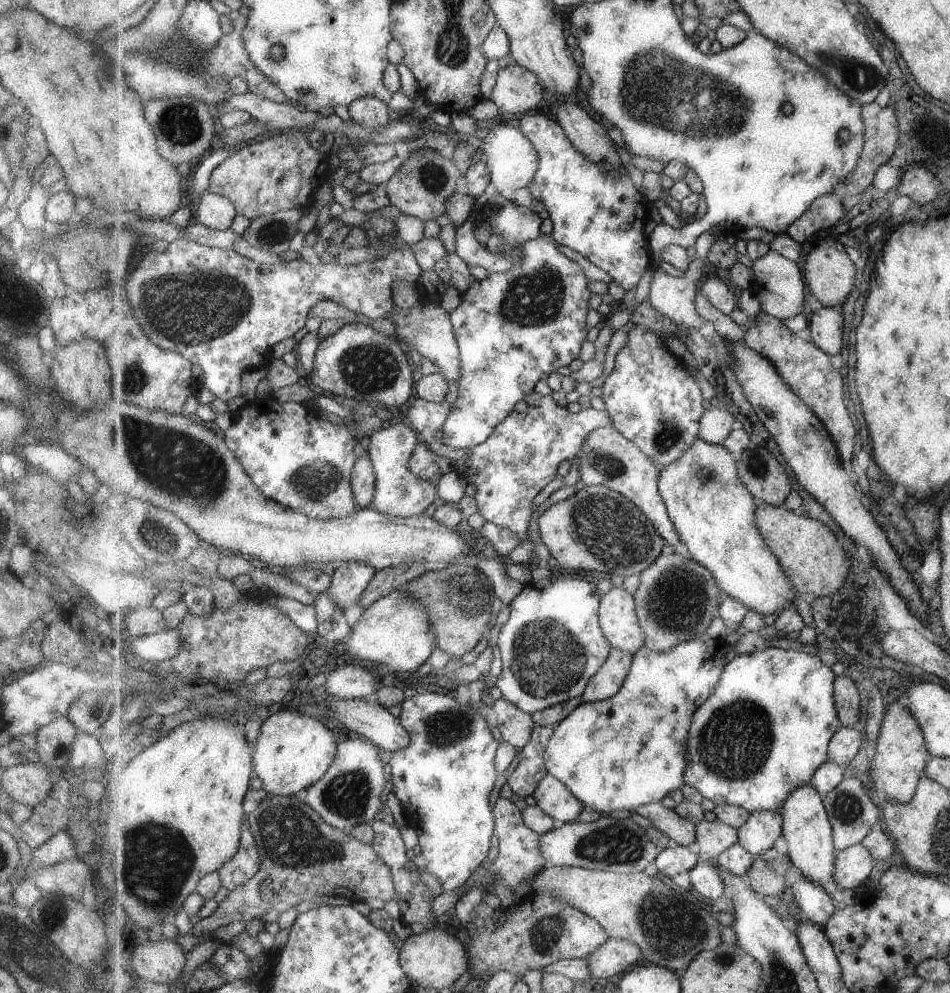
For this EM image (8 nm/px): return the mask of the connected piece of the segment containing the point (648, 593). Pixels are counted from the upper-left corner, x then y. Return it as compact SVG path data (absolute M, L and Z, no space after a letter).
M678 553L659 555L646 571L639 574L639 586L634 592L640 623L646 632L645 647L665 652L677 644L707 633L712 620L719 614L717 600L723 595L714 576L697 561L686 559Z

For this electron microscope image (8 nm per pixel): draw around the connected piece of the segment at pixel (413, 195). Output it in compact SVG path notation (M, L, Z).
M419 148L417 151L421 156L409 156L408 161L387 183L392 204L406 215L421 219L424 224L427 221L439 220L443 216L449 218L447 199L456 193L457 180L464 176L462 167L453 160L443 158L439 151L429 148Z

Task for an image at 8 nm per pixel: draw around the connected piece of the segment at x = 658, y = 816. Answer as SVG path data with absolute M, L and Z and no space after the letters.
M661 801L637 808L636 812L648 818L651 824L662 830L674 844L691 846L696 842L699 822L684 819L677 811L665 808Z

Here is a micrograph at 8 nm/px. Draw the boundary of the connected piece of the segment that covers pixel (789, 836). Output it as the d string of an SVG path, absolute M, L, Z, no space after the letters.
M812 782L796 788L781 810L784 820L784 838L789 845L789 857L792 864L799 868L805 878L825 889L835 900L846 905L855 902L856 892L845 888L835 876L836 853L834 843L834 825L831 824L822 794Z

